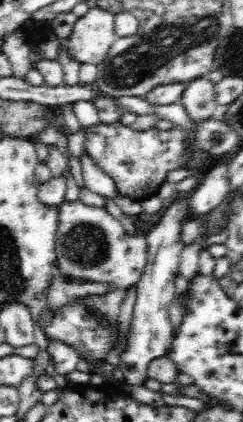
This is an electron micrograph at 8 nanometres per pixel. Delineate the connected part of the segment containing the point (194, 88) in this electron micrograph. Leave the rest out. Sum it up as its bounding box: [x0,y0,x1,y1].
[180,78,221,123]

